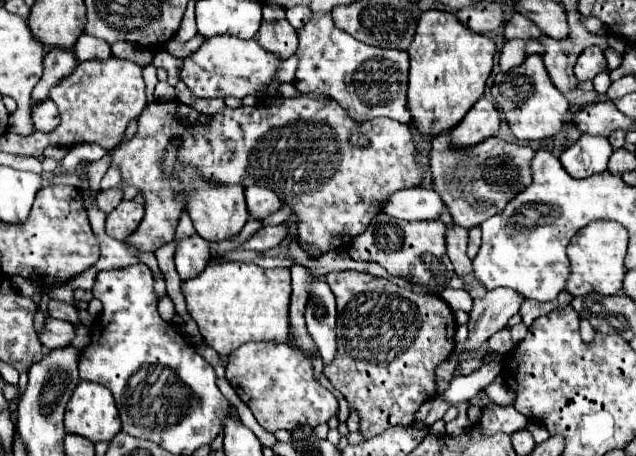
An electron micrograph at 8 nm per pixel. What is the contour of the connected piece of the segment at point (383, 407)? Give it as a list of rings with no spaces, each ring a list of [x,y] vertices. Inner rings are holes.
[[[338,271],[328,273],[324,279],[330,285],[338,305],[338,351],[332,363],[324,365],[324,375],[334,389],[346,397],[348,405],[360,413],[360,433],[366,439],[380,435],[392,425],[412,425],[414,413],[420,409],[420,405],[436,397],[436,367],[454,351],[456,319],[452,309],[438,295],[416,293],[370,273]]]

